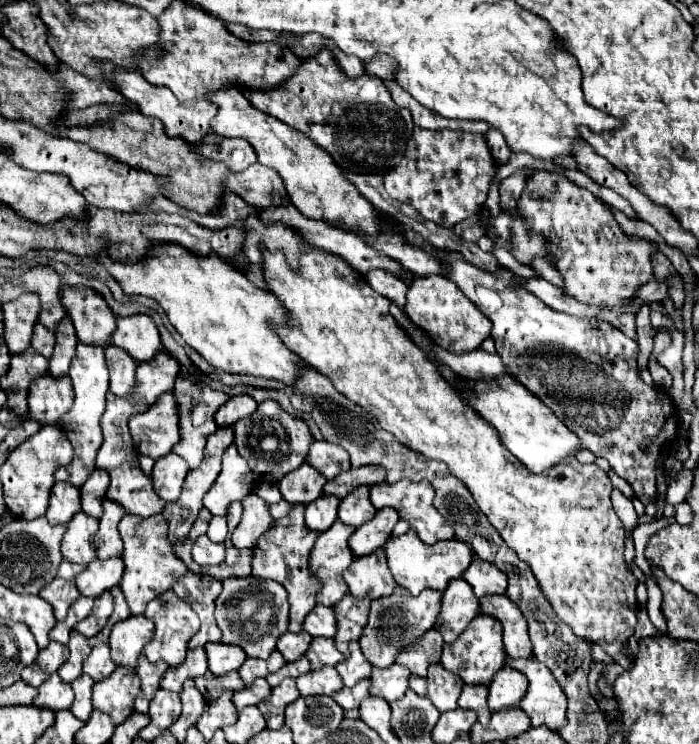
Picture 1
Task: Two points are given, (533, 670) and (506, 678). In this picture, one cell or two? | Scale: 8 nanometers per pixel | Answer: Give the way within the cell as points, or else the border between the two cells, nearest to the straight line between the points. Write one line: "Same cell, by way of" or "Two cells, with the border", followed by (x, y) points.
Two cells, with the border (504, 666), (512, 667), (513, 669), (520, 671), (528, 679), (527, 693), (524, 694), (523, 700), (520, 702), (520, 708)

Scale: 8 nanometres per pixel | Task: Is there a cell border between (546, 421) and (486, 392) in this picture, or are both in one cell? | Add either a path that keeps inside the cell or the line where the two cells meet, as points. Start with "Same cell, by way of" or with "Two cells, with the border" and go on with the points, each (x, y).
Same cell, by way of (536, 415)

